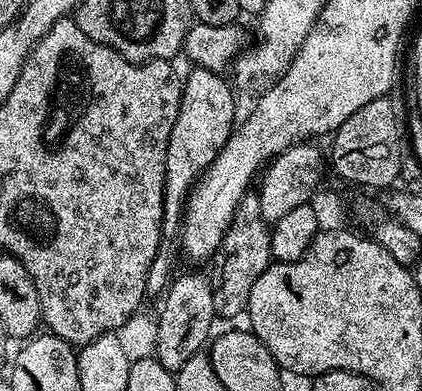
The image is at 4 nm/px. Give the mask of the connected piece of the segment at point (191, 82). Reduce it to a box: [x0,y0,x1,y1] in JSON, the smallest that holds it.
[161,66,237,237]

